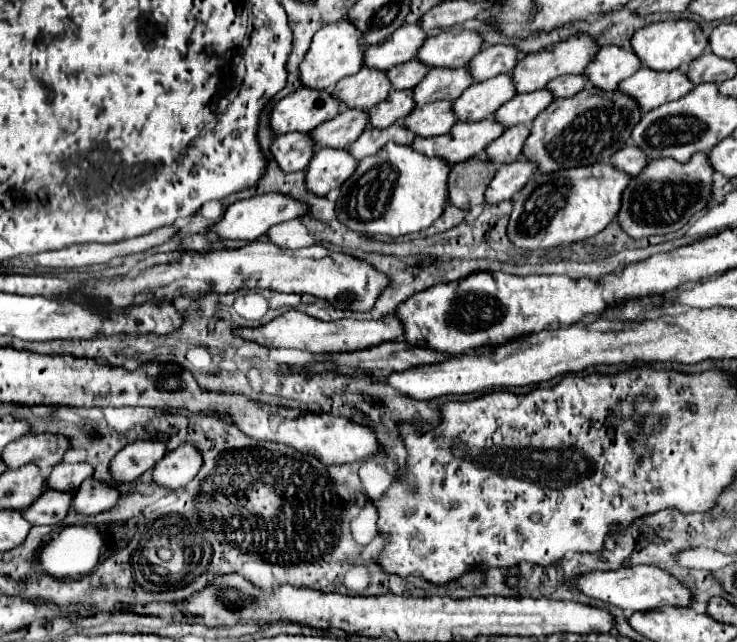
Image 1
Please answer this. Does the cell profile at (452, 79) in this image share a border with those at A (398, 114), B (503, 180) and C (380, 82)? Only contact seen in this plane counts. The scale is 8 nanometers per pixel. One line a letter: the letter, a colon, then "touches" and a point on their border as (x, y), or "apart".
A: touches (412, 98)
B: apart
C: apart

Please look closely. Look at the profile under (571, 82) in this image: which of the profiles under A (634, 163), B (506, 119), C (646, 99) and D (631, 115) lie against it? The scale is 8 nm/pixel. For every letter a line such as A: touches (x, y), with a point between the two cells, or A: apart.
A: apart
B: touches (550, 92)
C: apart
D: touches (573, 95)

